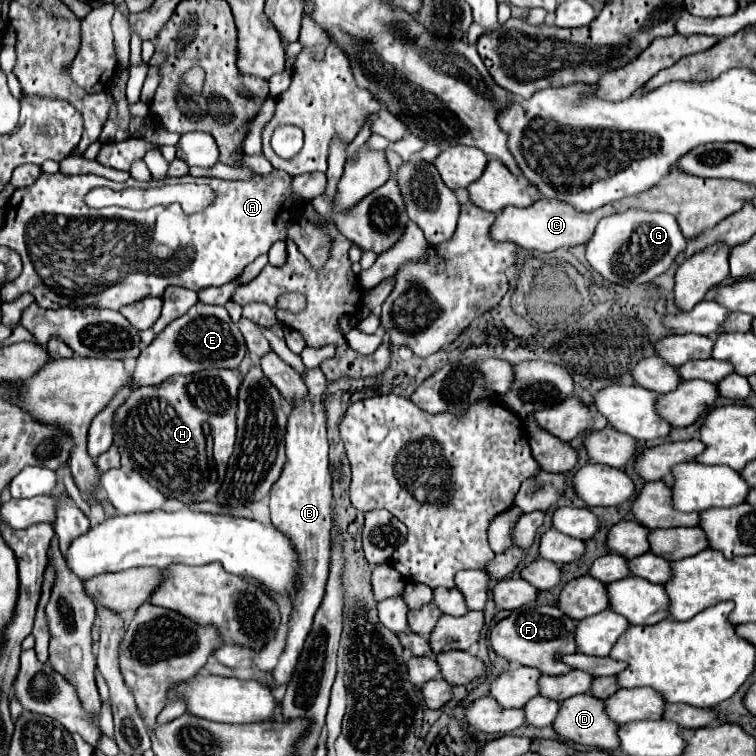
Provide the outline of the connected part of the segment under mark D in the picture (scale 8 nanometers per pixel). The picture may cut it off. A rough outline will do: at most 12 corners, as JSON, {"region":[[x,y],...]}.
{"region":[[591,694],[563,700],[551,726],[575,744],[619,748],[615,722]]}

